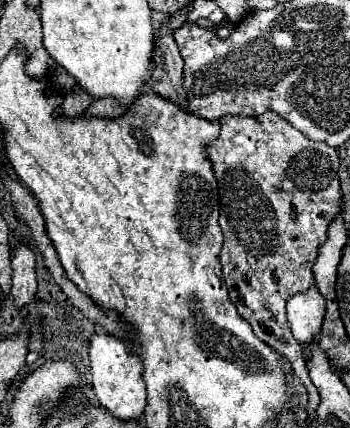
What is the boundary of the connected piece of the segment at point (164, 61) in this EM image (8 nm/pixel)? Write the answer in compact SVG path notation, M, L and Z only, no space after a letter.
M161 30L155 48L155 72L147 82L157 94L171 100L177 106L187 104L187 94L183 90L183 58L173 36Z

